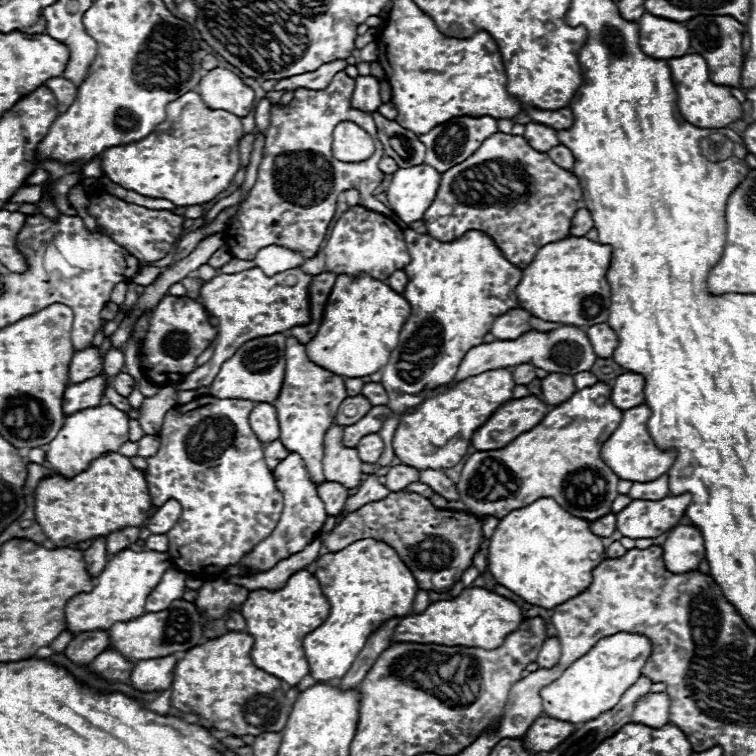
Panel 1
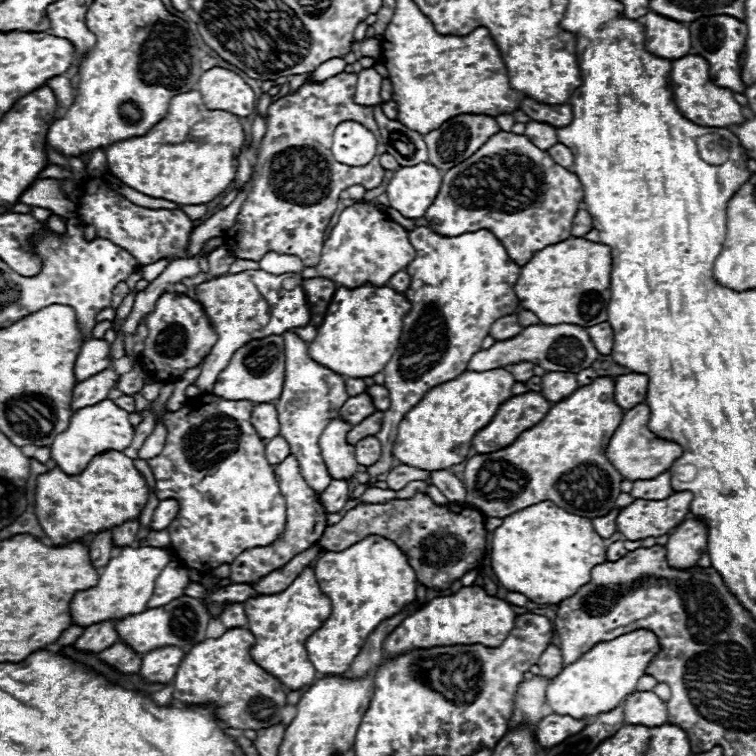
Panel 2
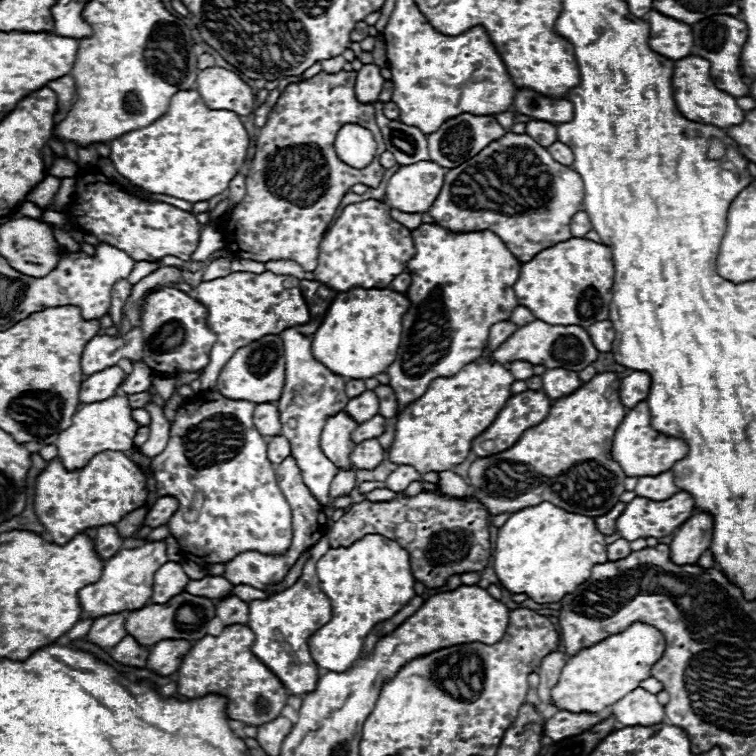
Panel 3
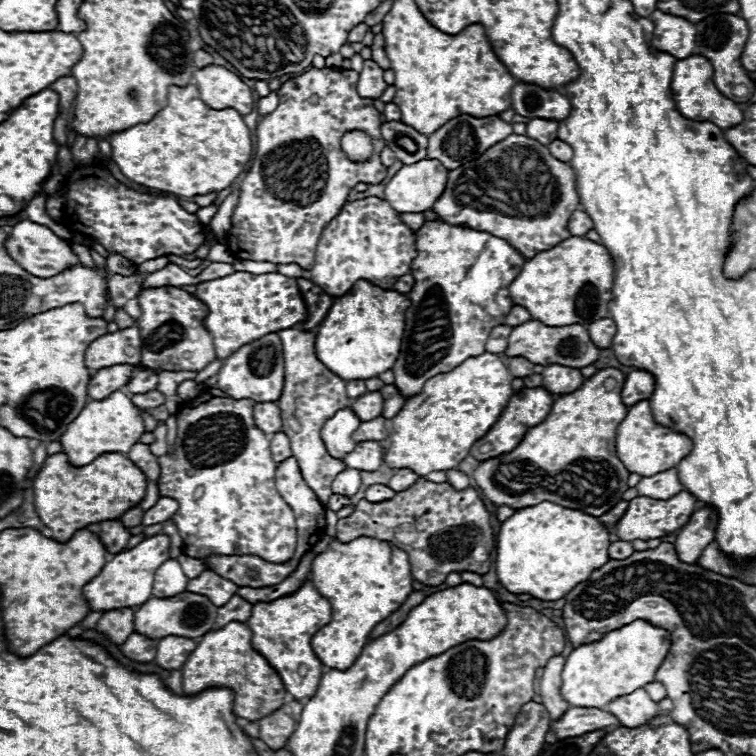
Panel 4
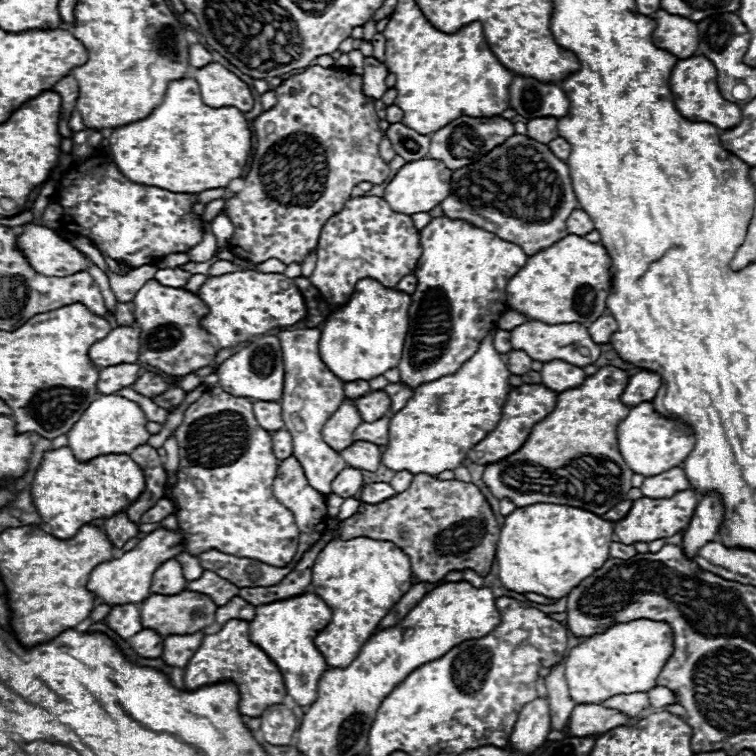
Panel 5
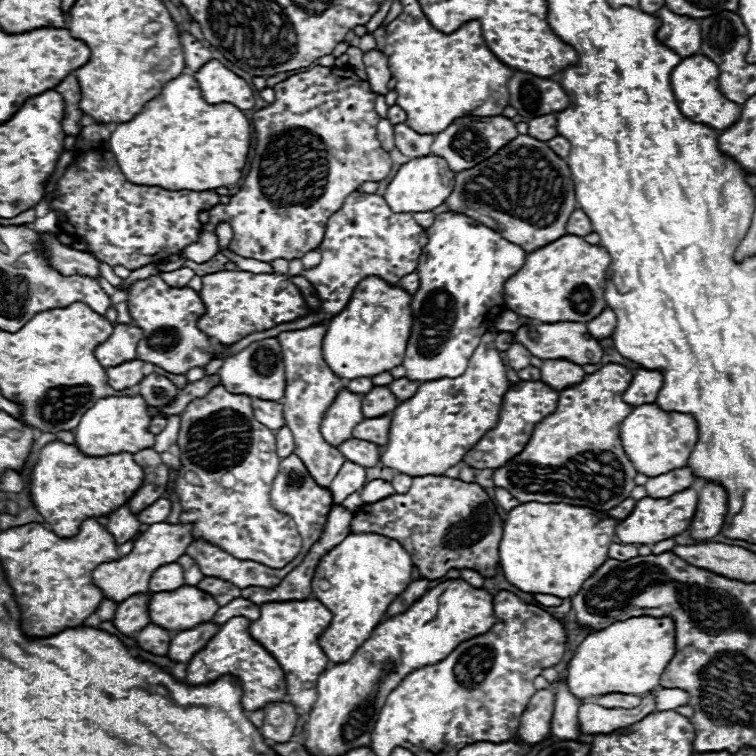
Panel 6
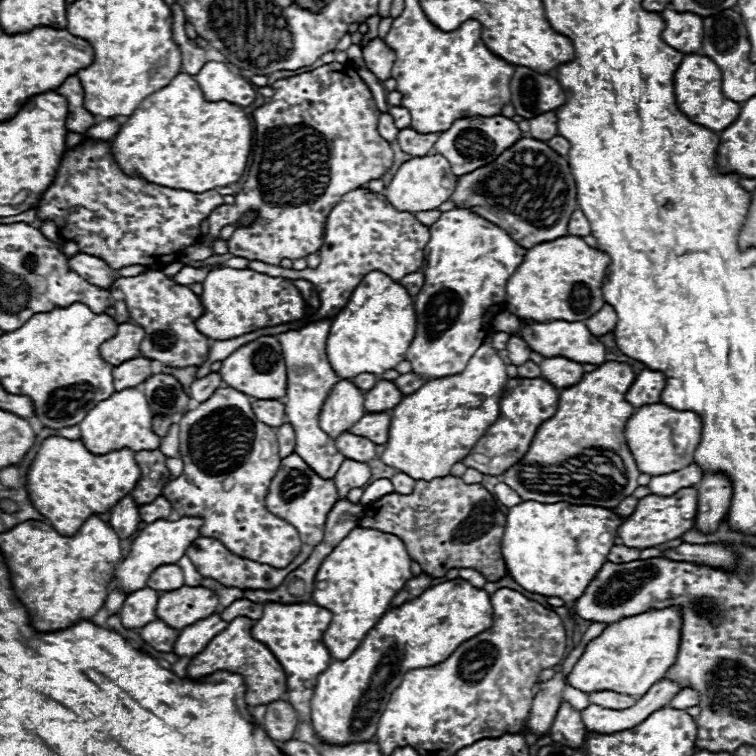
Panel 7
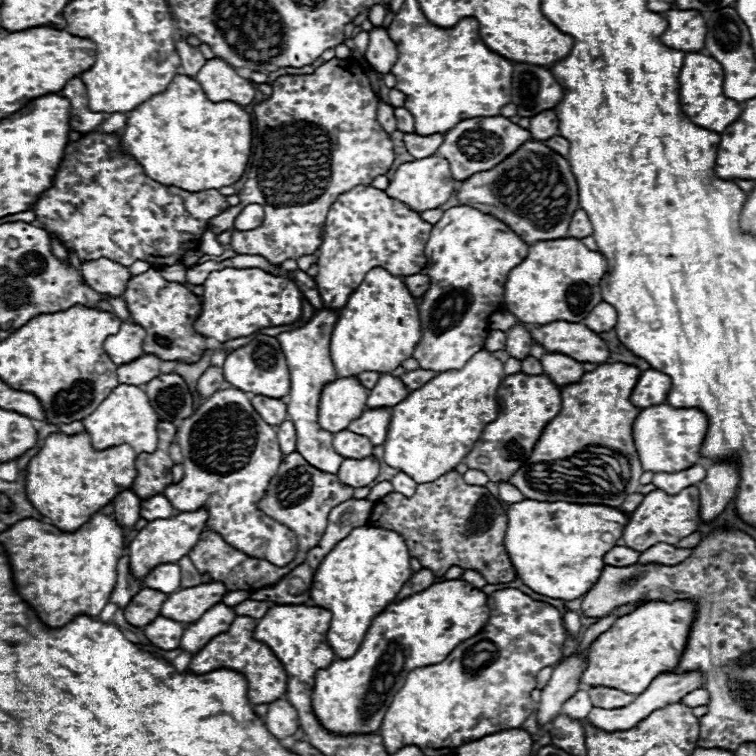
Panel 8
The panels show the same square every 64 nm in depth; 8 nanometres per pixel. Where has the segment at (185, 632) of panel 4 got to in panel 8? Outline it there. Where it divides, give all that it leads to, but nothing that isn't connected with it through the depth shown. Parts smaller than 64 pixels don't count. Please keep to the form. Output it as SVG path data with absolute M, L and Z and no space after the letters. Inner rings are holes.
M210 580L192 588L182 588L178 592L172 592L164 600L162 614L176 622L198 620L210 606L222 602L226 592L228 588L218 580Z

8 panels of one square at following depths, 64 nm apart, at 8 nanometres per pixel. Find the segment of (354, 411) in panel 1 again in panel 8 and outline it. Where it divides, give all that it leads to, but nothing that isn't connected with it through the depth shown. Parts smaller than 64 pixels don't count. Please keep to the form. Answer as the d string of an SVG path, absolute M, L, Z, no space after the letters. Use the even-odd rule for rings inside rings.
M382 374L376 386L368 394L368 408L392 408L392 404L400 404L404 396L408 396L408 388L404 382L392 374Z

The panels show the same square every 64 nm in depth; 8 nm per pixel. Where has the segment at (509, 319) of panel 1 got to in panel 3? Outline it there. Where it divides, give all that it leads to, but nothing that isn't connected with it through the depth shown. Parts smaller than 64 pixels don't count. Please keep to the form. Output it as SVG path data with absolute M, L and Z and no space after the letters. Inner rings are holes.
M504 320L504 322L498 322L490 328L490 336L488 336L488 354L494 352L500 344L504 344L506 338L510 338L514 332L518 330L516 324L512 324L510 320Z

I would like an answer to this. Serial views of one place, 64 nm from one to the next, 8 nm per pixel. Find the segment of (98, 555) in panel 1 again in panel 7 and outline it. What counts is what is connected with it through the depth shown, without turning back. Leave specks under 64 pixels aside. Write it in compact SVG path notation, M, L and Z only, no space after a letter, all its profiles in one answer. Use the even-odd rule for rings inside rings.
M124 496L122 500L118 500L112 508L112 516L110 516L110 524L116 530L116 534L124 540L128 536L132 536L138 530L138 522L140 522L140 514L138 514L138 504L132 500L132 496Z

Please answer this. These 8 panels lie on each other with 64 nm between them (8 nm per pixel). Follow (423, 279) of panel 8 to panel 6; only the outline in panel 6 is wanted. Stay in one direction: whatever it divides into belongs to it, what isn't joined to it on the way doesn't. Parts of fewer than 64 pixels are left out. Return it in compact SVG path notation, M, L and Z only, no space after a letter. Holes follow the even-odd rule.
M412 272L412 274L404 276L404 278L398 282L398 286L404 288L408 294L416 294L418 288L420 288L420 276L418 276L416 272Z

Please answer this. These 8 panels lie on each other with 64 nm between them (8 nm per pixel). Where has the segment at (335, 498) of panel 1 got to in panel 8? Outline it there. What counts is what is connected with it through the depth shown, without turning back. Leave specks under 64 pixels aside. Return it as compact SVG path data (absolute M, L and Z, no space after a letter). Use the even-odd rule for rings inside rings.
M368 456L364 460L344 458L336 476L346 486L362 488L362 486L370 486L378 474L380 474L380 462L374 456Z

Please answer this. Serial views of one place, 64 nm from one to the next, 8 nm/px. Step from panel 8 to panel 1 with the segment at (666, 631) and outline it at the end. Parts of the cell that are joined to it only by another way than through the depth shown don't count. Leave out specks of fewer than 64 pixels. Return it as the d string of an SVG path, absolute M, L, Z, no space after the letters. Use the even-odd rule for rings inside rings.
M618 632L614 636L602 638L596 646L570 664L560 678L542 688L542 708L546 716L568 720L572 724L582 724L594 720L608 708L614 708L622 694L642 676L642 668L652 654L652 642L644 634Z

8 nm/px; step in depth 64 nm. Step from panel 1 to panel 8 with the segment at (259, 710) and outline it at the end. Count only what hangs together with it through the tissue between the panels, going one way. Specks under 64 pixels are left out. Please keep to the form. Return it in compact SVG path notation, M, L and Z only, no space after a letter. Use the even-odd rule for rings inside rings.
M236 616L236 620L232 622L228 632L214 636L202 650L198 650L192 656L188 670L196 672L196 674L206 674L206 672L212 672L218 668L228 668L228 670L236 670L236 672L244 674L248 680L248 700L252 704L270 704L270 702L282 698L286 692L286 670L284 670L282 662L274 656L274 652L266 644L262 644L254 638L256 624L258 624L258 620L254 620L254 618Z

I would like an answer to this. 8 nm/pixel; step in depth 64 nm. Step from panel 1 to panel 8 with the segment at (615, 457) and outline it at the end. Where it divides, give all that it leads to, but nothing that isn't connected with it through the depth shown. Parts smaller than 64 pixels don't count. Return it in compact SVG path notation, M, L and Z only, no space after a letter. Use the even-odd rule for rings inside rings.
M668 404L648 406L634 420L634 442L644 470L680 472L700 460L700 448L708 432L708 418L698 408L672 408Z

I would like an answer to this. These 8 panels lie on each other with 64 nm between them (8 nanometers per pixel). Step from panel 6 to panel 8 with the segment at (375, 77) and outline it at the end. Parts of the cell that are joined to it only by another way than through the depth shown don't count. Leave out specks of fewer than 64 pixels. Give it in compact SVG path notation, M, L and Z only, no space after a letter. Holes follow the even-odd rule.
M382 26L372 28L370 30L370 44L366 50L366 62L380 74L386 74L396 64L396 58L398 58L396 44L392 42L386 28L382 28Z

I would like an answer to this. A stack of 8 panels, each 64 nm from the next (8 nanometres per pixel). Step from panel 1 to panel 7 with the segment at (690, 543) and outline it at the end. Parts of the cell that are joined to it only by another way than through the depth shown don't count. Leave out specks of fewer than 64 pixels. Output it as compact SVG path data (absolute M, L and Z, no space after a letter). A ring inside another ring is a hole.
M722 472L706 474L698 484L696 528L702 532L714 532L728 512L730 500L732 500L732 480Z

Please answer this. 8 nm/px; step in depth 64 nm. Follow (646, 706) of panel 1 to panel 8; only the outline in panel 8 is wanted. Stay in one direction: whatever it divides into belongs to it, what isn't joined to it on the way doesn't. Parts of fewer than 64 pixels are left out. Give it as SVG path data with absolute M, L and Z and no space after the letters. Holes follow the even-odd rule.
M596 686L596 688L588 688L586 690L588 696L590 696L590 702L592 706L598 706L598 708L622 708L626 704L630 704L634 700L634 696L626 694L626 692L620 692L616 688L604 688L604 686Z

